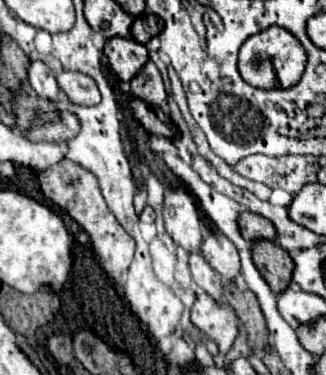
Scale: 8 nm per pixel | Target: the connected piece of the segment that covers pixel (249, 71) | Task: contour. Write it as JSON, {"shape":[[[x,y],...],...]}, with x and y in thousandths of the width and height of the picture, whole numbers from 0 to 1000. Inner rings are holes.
{"shape":[[[822,72],[773,99],[755,104],[755,115],[736,131],[736,152],[730,152],[730,189],[742,200],[742,211],[755,221],[767,221],[773,232],[791,237],[890,237],[902,232],[939,184],[939,136],[926,125],[926,115],[871,72]],[[773,147],[804,147],[810,173],[804,179],[779,179],[773,173]]]}

